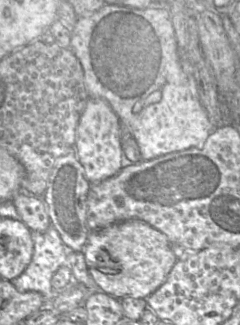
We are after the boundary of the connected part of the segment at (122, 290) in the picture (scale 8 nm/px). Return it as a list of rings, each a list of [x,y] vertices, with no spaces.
[[[141,220],[116,222],[92,230],[83,254],[89,273],[100,290],[117,299],[146,299],[166,281],[177,262],[166,235]]]

